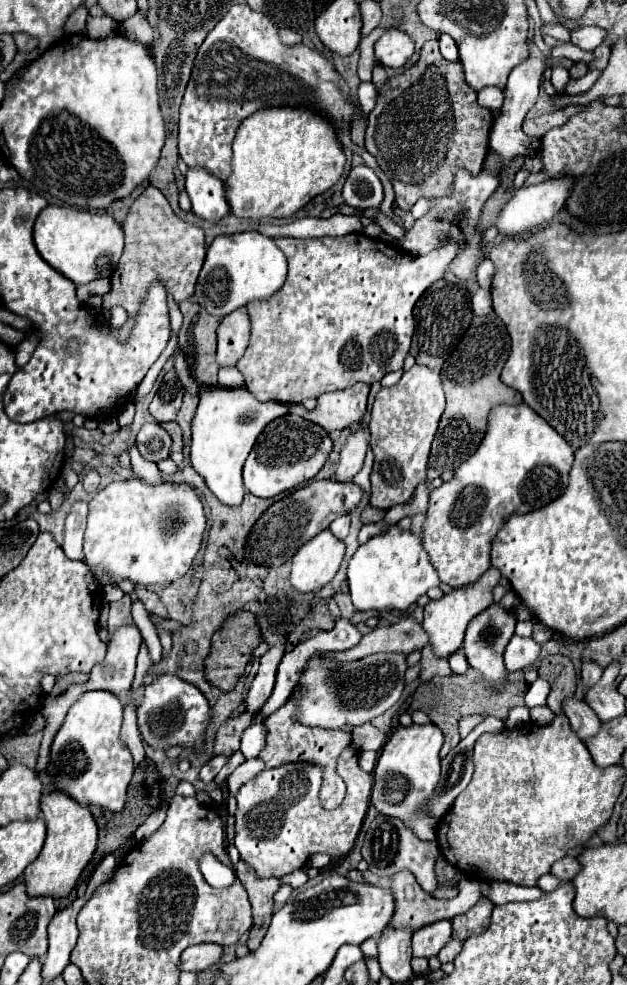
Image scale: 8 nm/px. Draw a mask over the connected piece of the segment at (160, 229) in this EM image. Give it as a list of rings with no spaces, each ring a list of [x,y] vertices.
[[[148,186],[134,200],[134,204],[126,214],[126,220],[122,222],[122,230],[126,246],[112,274],[110,292],[102,296],[102,308],[122,306],[128,310],[130,320],[126,322],[126,328],[122,328],[124,332],[120,332],[120,338],[124,340],[126,330],[132,328],[132,316],[138,310],[138,304],[142,302],[142,296],[150,286],[150,282],[162,280],[166,284],[166,290],[174,296],[176,302],[182,302],[194,294],[196,280],[206,256],[206,244],[204,232],[198,226],[180,220],[172,212],[164,194],[154,186]]]

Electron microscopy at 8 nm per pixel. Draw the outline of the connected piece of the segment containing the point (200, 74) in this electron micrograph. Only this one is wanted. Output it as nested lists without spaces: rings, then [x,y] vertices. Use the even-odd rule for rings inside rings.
[[[246,4],[232,6],[198,50],[180,104],[180,158],[188,168],[204,168],[216,178],[226,180],[226,174],[230,174],[232,142],[242,120],[258,110],[282,106],[304,108],[324,116],[332,122],[336,136],[350,130],[358,118],[366,118],[362,106],[352,100],[348,82],[324,54],[304,44],[282,44],[278,28],[264,14],[250,10]]]

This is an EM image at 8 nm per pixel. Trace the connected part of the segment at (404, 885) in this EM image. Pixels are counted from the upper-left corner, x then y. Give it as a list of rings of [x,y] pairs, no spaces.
[[[398,872],[398,876],[392,876],[390,888],[392,888],[394,898],[396,898],[396,912],[394,912],[394,920],[390,922],[390,928],[394,928],[394,930],[408,928],[410,932],[416,932],[416,930],[420,930],[424,926],[430,926],[436,920],[438,922],[440,920],[452,920],[454,916],[466,912],[480,898],[484,898],[484,894],[480,890],[480,882],[470,880],[470,878],[462,878],[460,894],[456,898],[452,898],[452,900],[440,900],[440,898],[434,898],[432,894],[424,892],[420,888],[420,884],[414,880],[414,876],[410,876],[410,872]]]

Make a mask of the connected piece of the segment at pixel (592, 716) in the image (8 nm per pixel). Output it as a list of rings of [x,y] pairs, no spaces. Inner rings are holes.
[[[578,698],[566,700],[564,714],[568,716],[572,730],[578,734],[580,740],[588,740],[600,732],[602,722],[598,720],[596,712],[584,700],[578,700]]]

